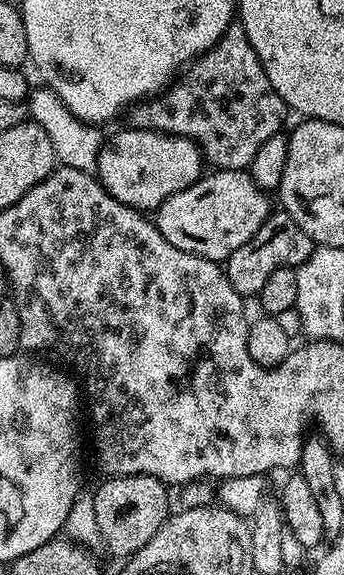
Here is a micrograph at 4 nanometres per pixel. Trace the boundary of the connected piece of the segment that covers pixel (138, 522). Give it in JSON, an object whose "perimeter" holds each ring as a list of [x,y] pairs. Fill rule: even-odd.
{"perimeter":[[[128,475],[127,477],[106,477],[103,485],[92,493],[96,511],[96,527],[102,536],[102,545],[121,559],[133,557],[156,531],[172,515],[170,493],[165,481],[152,475]]]}

